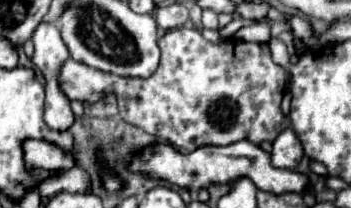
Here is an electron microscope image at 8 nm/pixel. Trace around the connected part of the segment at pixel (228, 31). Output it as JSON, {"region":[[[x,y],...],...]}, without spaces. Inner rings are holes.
{"region":[[[235,18],[227,26],[225,26],[224,28],[221,28],[219,32],[224,39],[227,39],[232,37],[237,32],[237,30],[239,30],[239,28],[243,26],[248,26],[251,24],[253,24],[252,19]]]}

